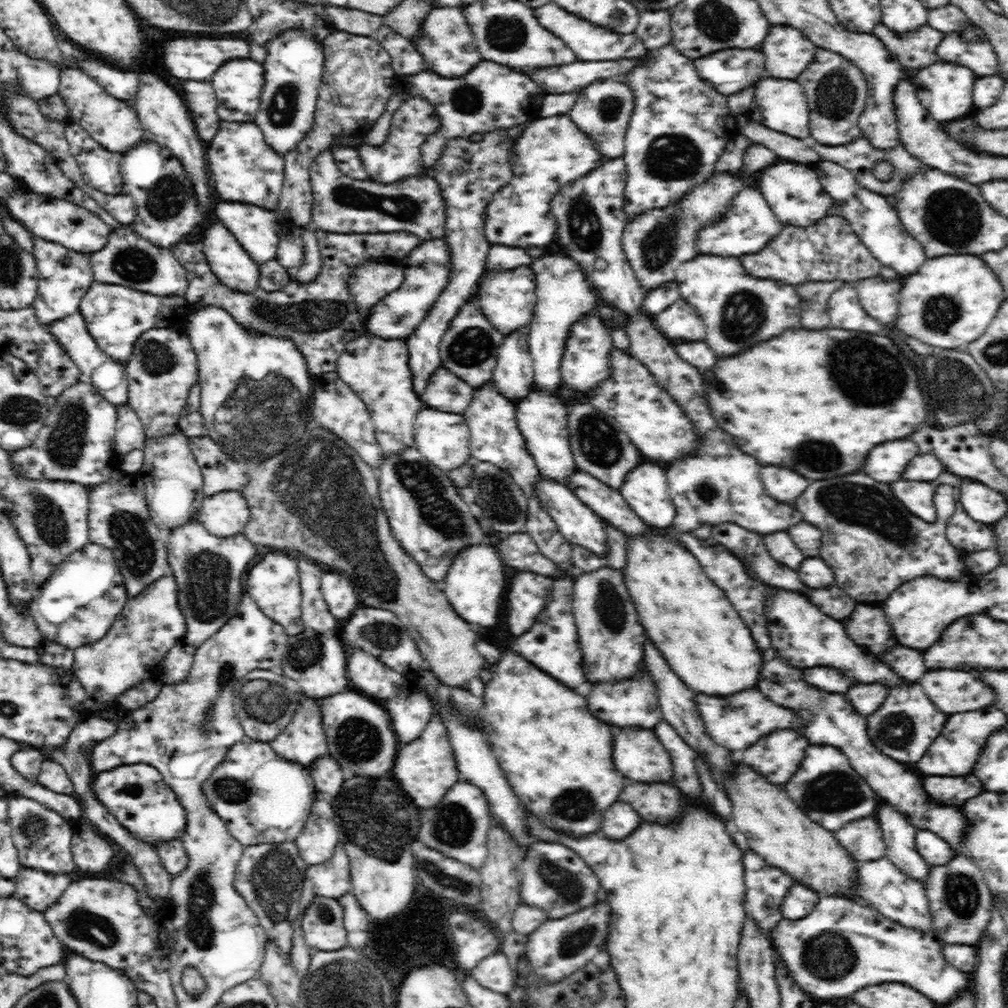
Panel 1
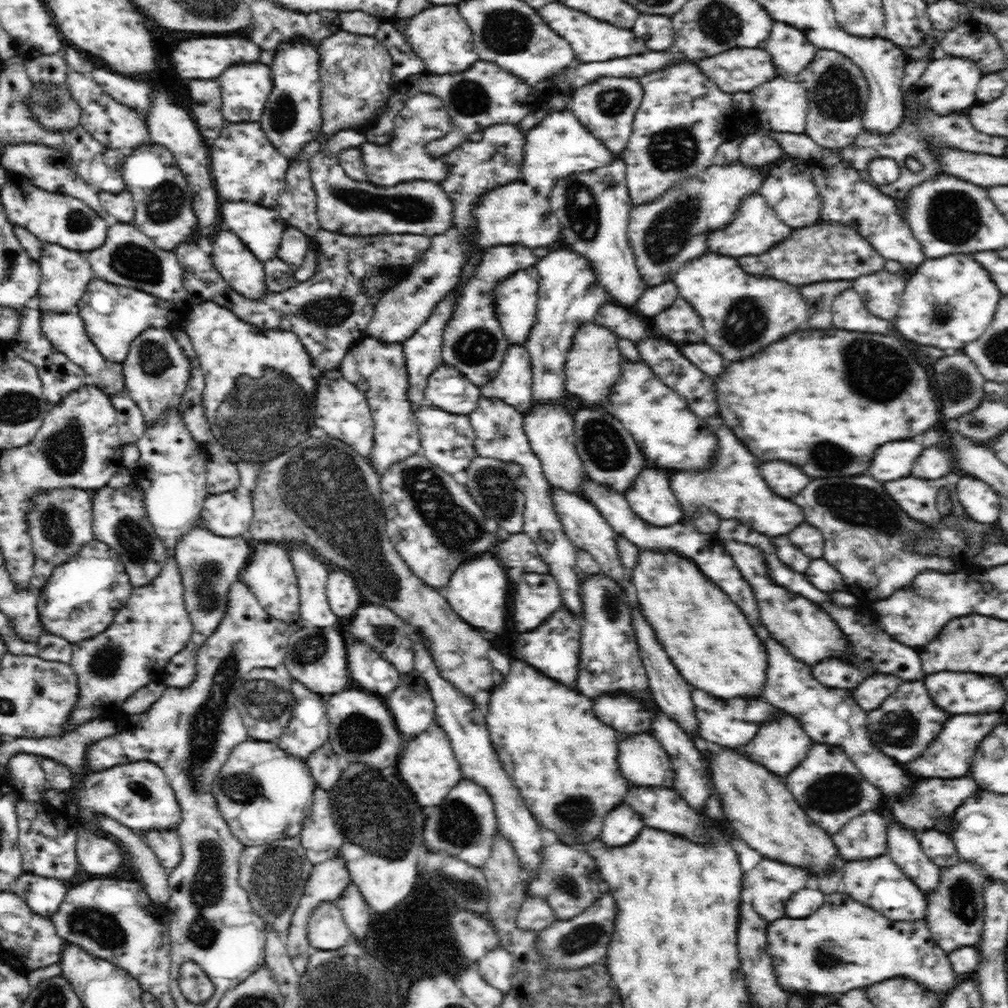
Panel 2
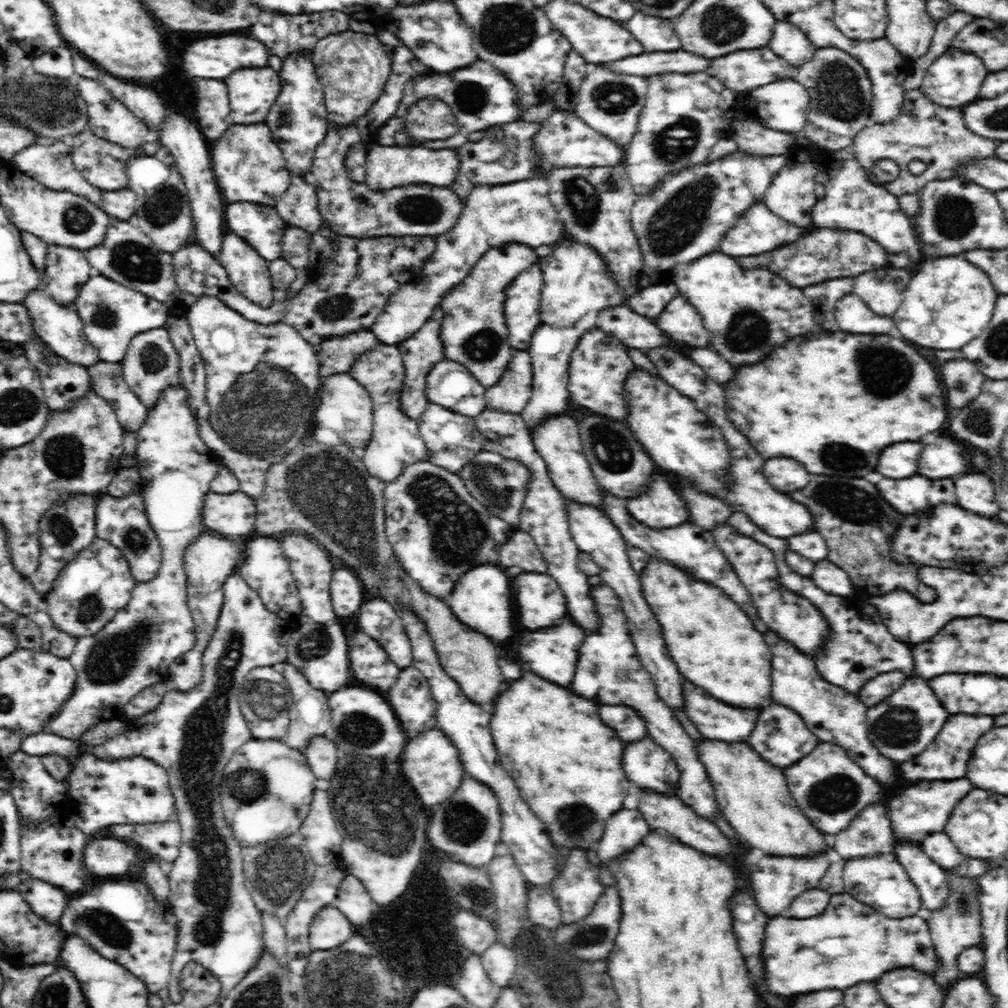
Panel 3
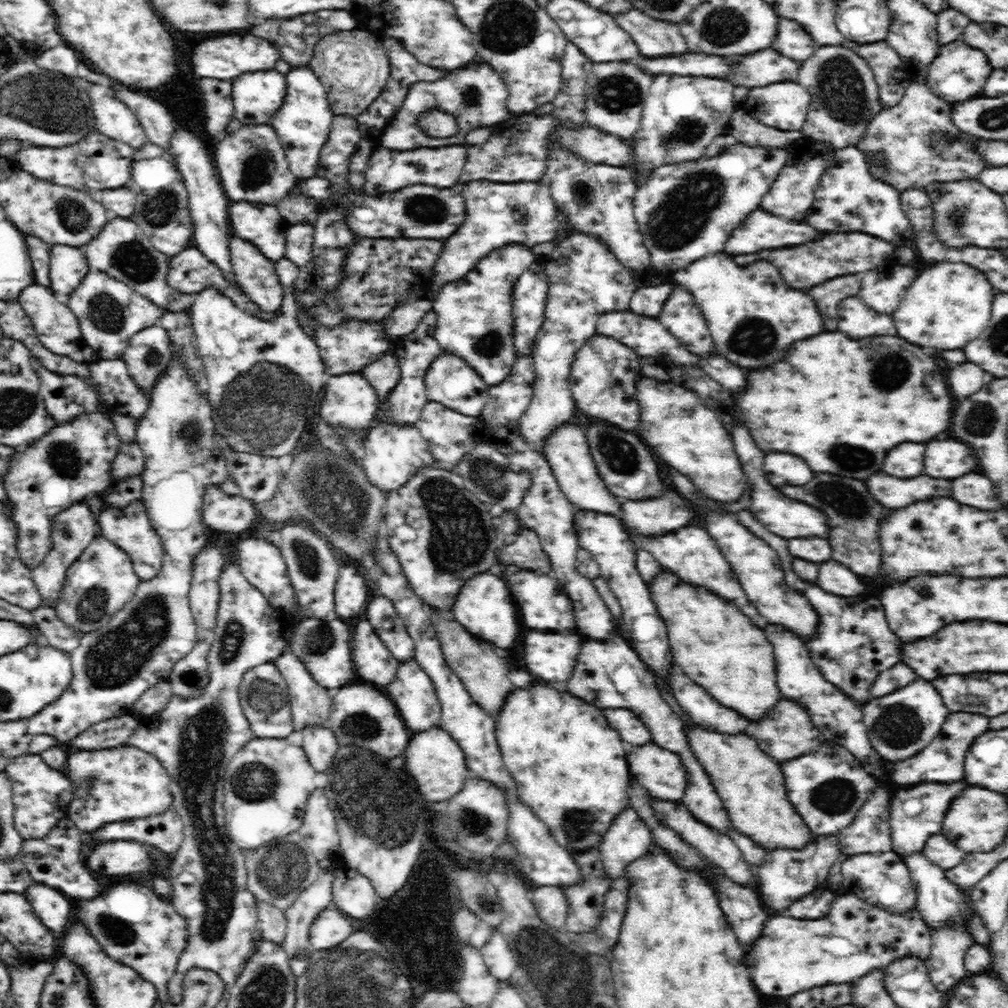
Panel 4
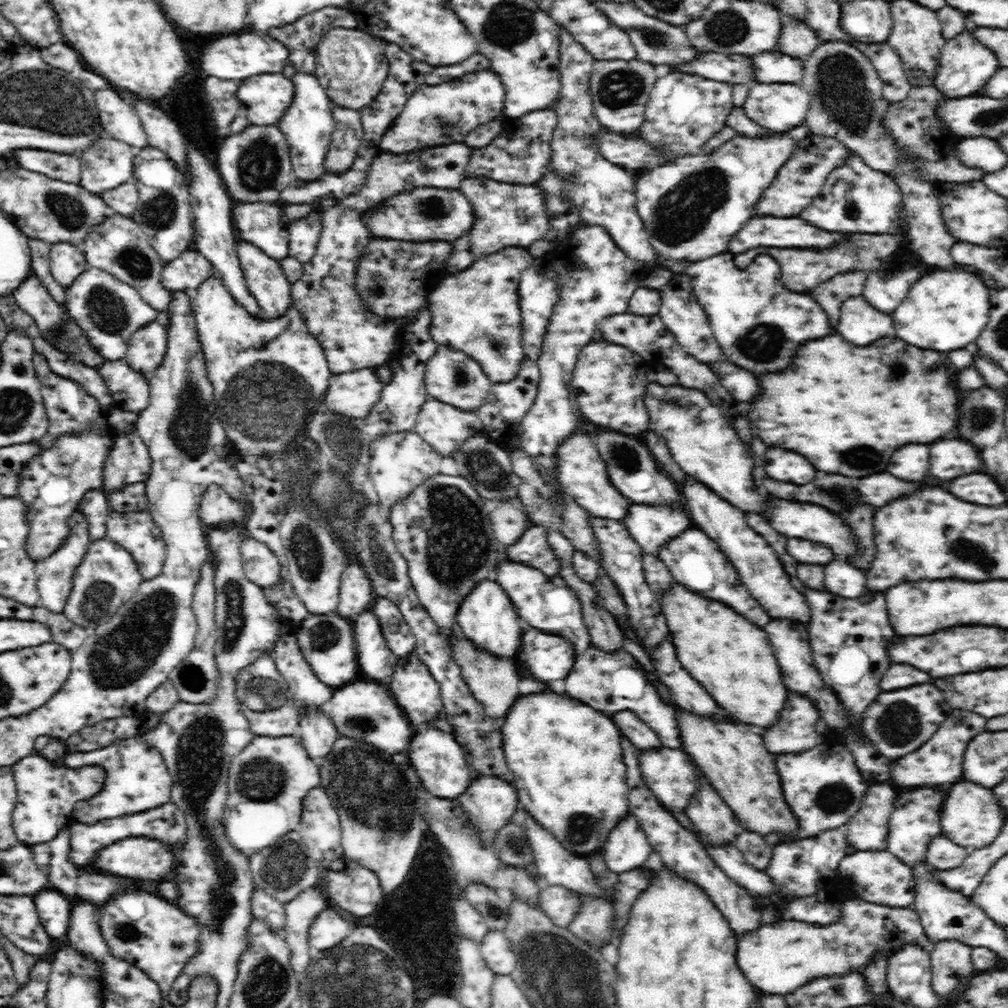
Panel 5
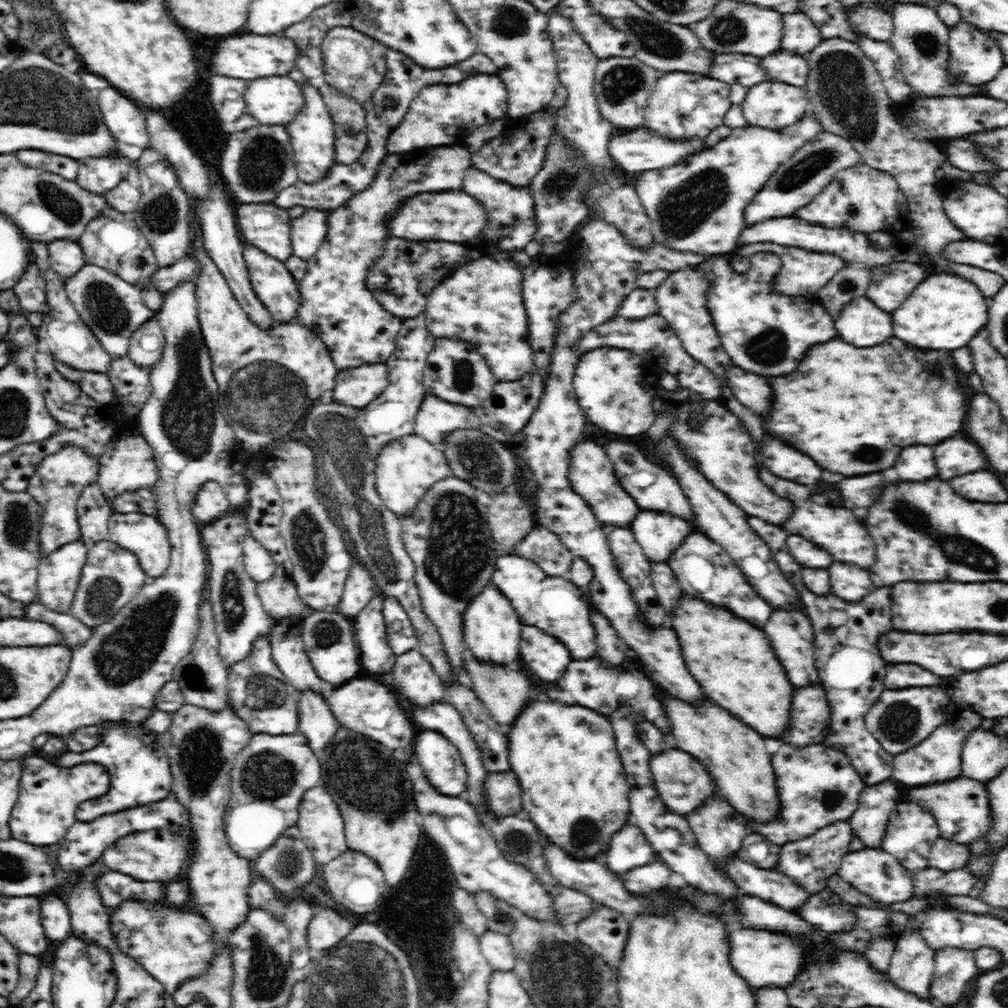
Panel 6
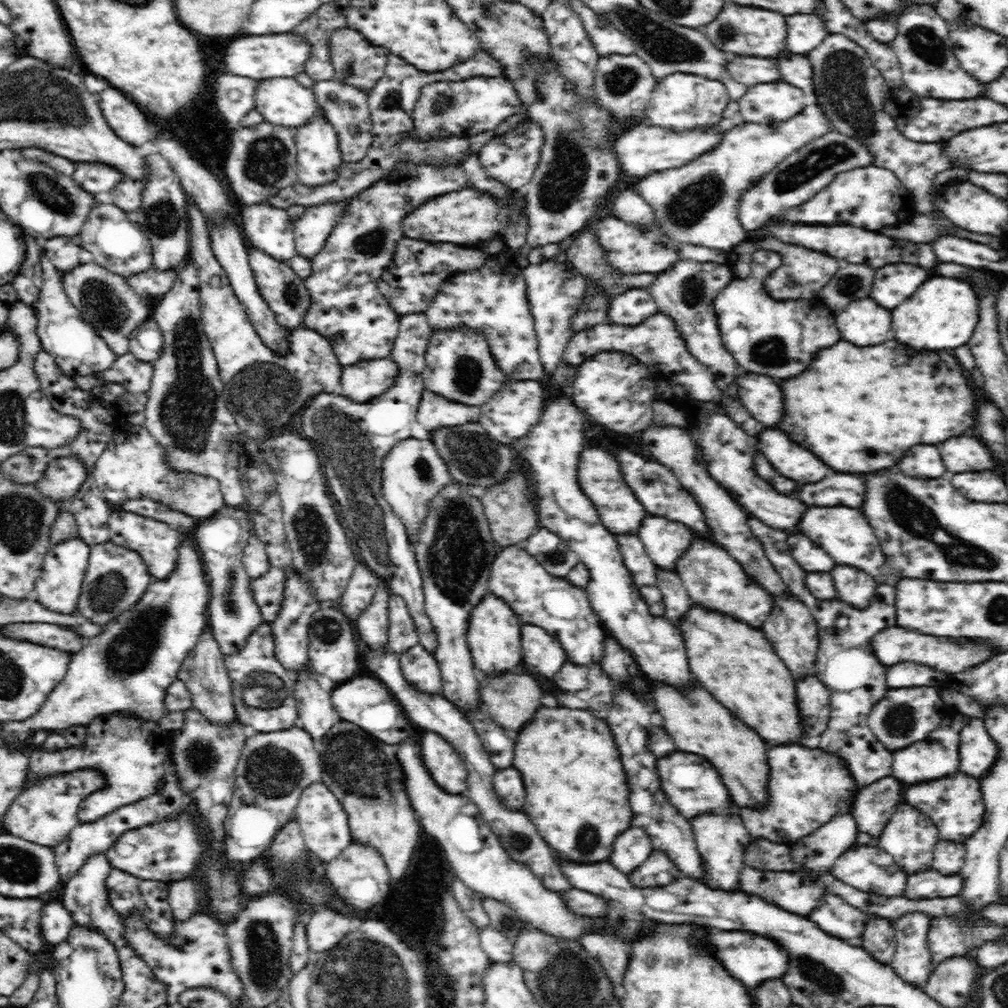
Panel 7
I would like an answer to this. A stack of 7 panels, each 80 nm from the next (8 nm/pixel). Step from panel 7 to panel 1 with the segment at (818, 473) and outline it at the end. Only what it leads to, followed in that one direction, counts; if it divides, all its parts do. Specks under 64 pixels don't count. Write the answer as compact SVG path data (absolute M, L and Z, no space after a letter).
M766 466L762 468L762 484L766 490L770 490L770 494L774 494L774 498L782 498L782 502L794 502L794 498L806 490L808 480L788 468Z

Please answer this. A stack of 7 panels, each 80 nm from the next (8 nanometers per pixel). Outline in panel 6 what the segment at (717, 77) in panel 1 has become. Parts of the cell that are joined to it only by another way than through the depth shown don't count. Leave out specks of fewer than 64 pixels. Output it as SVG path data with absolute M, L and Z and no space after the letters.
M776 52L761 58L761 65L768 81L786 82L792 86L804 86L808 78L808 62L802 56L790 52Z

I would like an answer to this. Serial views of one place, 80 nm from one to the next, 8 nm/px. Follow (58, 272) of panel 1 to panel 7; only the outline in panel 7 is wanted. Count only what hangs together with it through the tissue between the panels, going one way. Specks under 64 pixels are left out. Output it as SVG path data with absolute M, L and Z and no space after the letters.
M52 236L43 242L43 251L50 262L62 273L78 266L81 245L68 236Z

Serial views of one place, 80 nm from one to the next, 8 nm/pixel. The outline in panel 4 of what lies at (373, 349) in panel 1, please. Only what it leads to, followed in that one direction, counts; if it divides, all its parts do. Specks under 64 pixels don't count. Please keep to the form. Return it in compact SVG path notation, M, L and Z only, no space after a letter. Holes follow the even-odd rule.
M392 350L382 354L382 358L359 370L360 374L367 379L376 391L379 404L382 404L390 390L398 384L400 379L400 369L397 357ZM376 425L373 429L369 428L361 464L364 464L370 483L382 489L384 494L406 485L408 479L422 467L437 466L429 442L421 436L415 425Z

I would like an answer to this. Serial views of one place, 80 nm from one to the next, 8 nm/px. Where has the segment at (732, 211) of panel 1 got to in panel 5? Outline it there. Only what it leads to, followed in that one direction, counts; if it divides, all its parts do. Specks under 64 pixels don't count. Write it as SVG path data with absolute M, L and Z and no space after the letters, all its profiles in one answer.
M751 216L750 220L744 224L744 228L738 232L738 238L734 236L732 241L729 242L729 251L734 255L746 252L750 248L758 248L758 246L776 246L776 248L826 248L826 246L834 246L842 238L846 238L846 236L840 234L840 232L818 230L816 226L810 226L802 218L758 218L758 216L752 218Z

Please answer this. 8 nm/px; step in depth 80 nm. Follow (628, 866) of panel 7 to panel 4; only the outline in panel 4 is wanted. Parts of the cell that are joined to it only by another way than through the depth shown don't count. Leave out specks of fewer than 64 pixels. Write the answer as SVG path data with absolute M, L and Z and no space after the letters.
M632 808L618 814L604 836L597 849L605 874L612 880L623 876L629 862L645 856L654 844L650 828Z

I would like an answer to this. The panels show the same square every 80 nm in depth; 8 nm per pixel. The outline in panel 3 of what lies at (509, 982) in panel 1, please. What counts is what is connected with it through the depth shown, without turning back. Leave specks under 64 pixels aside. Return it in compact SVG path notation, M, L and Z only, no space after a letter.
M497 941L490 948L486 948L480 957L488 978L500 987L509 986L510 979L518 971L516 955L506 945Z

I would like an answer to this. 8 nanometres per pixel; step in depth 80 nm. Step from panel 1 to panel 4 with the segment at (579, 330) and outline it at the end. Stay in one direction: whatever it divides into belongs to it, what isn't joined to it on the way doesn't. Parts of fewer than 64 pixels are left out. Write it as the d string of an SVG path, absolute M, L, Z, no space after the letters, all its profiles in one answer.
M595 333L590 337L574 356L571 366L570 390L573 394L577 408L591 416L594 421L608 422L617 428L635 432L640 428L640 407L636 402L635 384L642 378L640 356L629 346L620 341Z

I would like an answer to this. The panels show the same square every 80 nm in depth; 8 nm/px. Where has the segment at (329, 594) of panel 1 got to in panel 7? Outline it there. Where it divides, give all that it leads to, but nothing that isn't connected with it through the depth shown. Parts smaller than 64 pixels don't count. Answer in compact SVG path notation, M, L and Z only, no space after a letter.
M357 563L344 594L339 598L340 611L355 621L373 601L379 582L380 579L370 571L370 568Z

